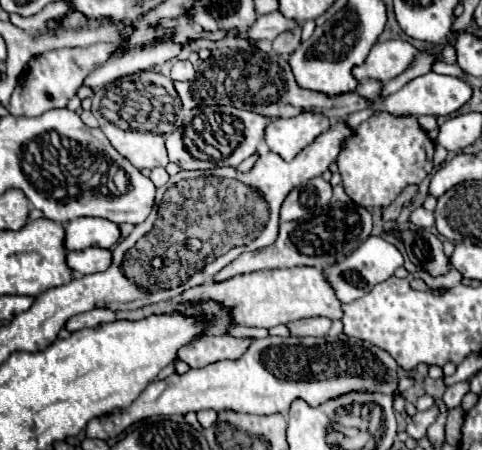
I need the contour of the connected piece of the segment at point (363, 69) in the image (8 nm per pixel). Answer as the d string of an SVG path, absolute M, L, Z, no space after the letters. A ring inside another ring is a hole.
M388 40L388 42L376 42L374 50L370 50L366 62L354 70L354 76L358 80L392 80L400 76L416 58L420 50L414 48L410 42L404 40Z

